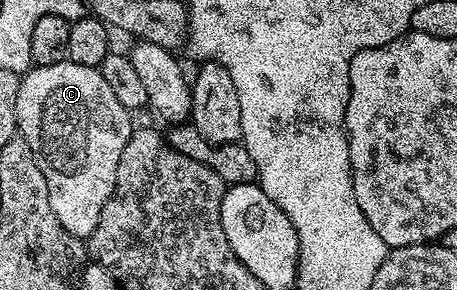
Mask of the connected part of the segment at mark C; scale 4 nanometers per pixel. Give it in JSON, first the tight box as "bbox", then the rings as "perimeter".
{"bbox":[16,60,134,239],"perimeter":[[[67,60],[50,67],[37,65],[21,76],[16,128],[19,136],[30,143],[30,151],[34,151],[38,167],[42,167],[42,175],[46,175],[50,207],[54,207],[58,223],[62,223],[70,235],[87,239],[94,227],[98,227],[98,215],[102,215],[102,207],[114,191],[118,159],[122,159],[122,151],[134,128],[132,117],[130,110],[118,103],[114,90],[106,84],[106,79],[102,79],[97,67],[82,67]]]}

